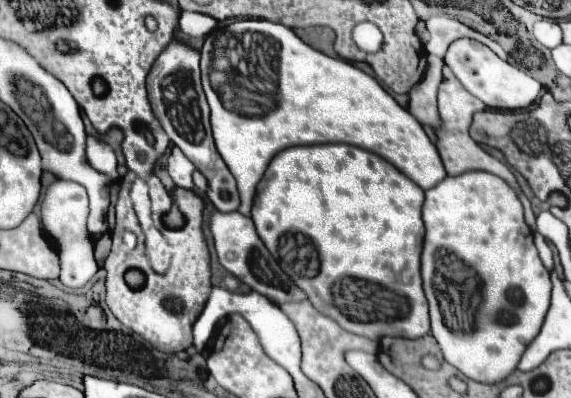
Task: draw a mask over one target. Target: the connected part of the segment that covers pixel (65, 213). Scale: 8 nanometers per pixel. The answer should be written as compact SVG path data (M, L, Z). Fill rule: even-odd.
M57 179L45 193L41 201L41 221L45 231L57 241L59 245L59 257L61 257L61 283L79 289L85 283L91 281L91 277L97 273L97 263L93 259L93 243L87 231L87 215L89 215L89 201L87 191L83 185L75 181L63 181Z

